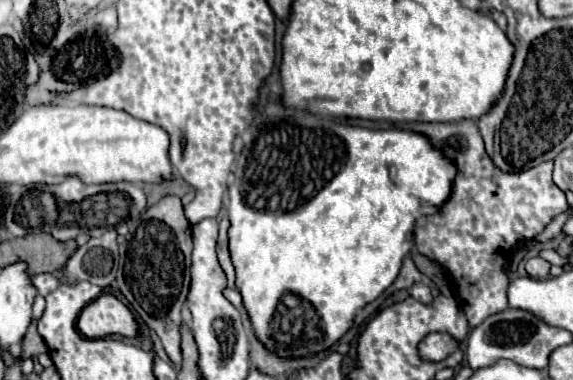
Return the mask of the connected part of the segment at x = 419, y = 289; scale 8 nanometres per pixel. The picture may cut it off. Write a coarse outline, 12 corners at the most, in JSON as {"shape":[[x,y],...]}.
{"shape":[[423,281],[411,287],[411,295],[421,303],[431,303],[429,285]]}

